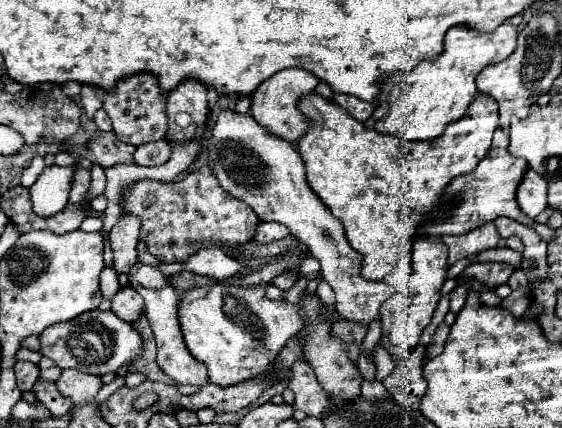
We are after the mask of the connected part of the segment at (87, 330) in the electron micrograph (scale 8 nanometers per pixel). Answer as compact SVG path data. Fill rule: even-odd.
M92 309L86 311L66 323L56 323L40 335L44 357L50 357L60 369L78 369L90 375L106 375L116 373L124 365L132 365L142 357L142 335L126 321L122 321L114 311Z

